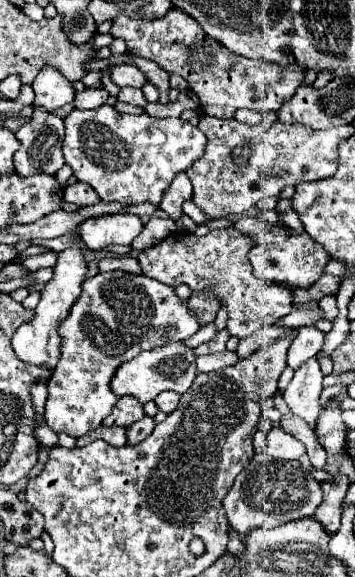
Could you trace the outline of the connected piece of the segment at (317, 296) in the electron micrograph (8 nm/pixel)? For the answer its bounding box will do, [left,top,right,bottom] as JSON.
[293,274,339,304]

